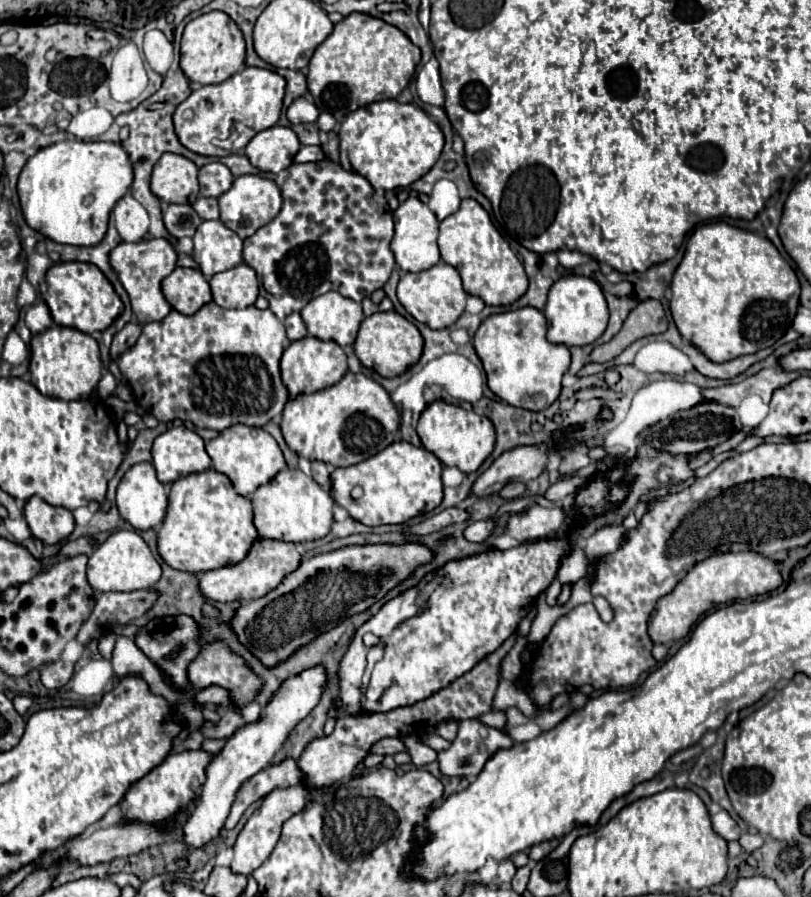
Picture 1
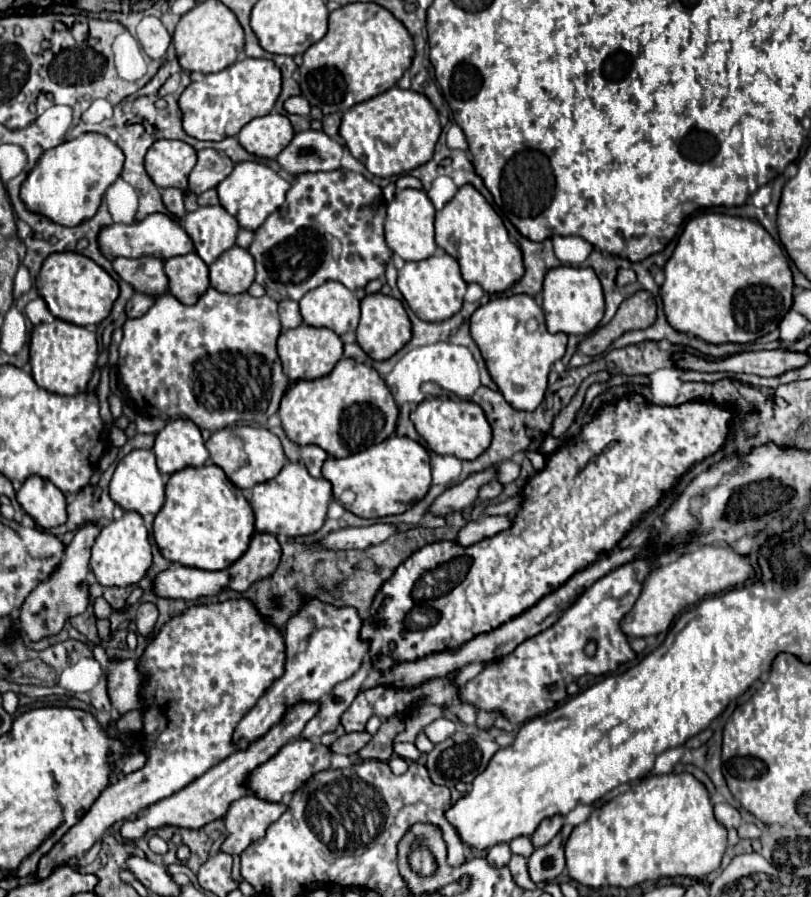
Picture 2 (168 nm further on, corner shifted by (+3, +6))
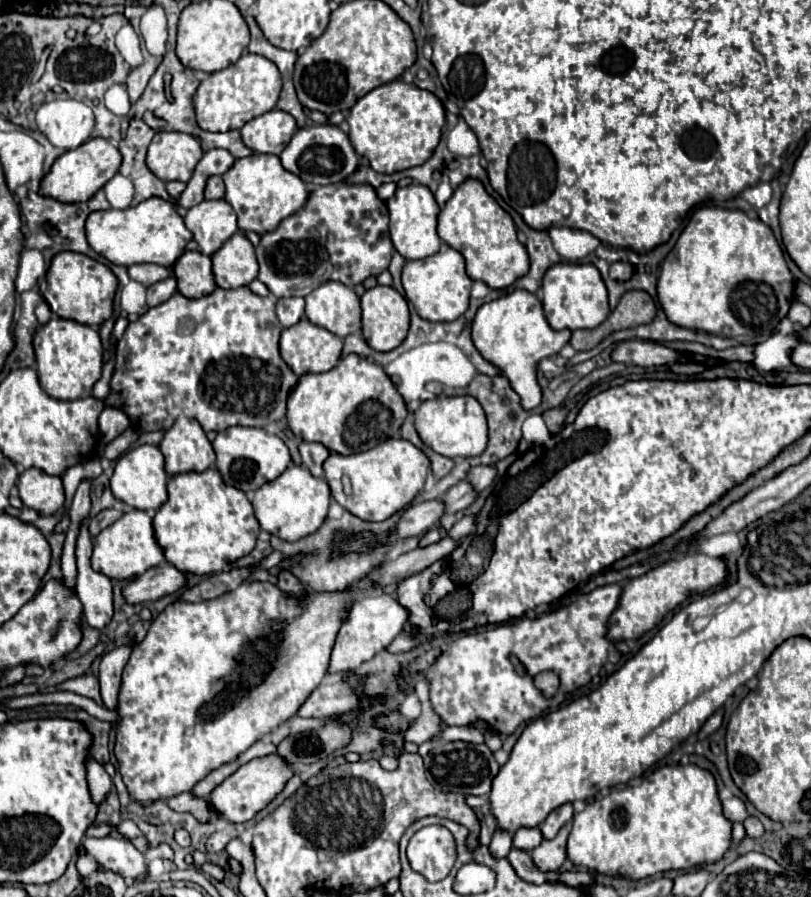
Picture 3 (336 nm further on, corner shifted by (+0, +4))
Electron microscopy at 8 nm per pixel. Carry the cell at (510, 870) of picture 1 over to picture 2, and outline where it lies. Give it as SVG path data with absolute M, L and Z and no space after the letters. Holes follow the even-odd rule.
M499 843L487 851L487 861L491 867L505 867L511 859L511 849L507 843Z

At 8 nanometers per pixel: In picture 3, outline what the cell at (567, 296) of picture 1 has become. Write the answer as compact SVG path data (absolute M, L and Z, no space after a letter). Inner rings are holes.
M592 263L552 265L542 279L542 305L552 329L594 329L610 313L606 285L600 277L600 271Z

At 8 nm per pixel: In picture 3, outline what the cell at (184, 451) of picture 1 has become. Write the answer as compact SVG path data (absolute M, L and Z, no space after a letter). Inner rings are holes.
M178 417L176 423L164 433L160 451L166 459L166 473L178 475L196 471L202 473L214 465L214 449L196 419Z

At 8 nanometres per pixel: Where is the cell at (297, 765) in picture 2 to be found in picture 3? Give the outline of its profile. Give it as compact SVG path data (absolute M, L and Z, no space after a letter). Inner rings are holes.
M268 755L260 759L252 759L246 765L240 765L230 777L226 777L208 797L210 807L218 813L220 819L228 823L244 823L250 821L260 809L264 809L286 785L292 777L292 771L278 755Z

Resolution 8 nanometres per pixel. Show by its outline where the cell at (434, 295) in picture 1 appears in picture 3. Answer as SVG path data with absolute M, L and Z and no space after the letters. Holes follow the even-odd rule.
M440 249L436 255L418 261L406 261L402 271L402 285L406 299L414 305L416 313L426 321L454 321L468 309L472 279L466 275L464 257L452 249Z

